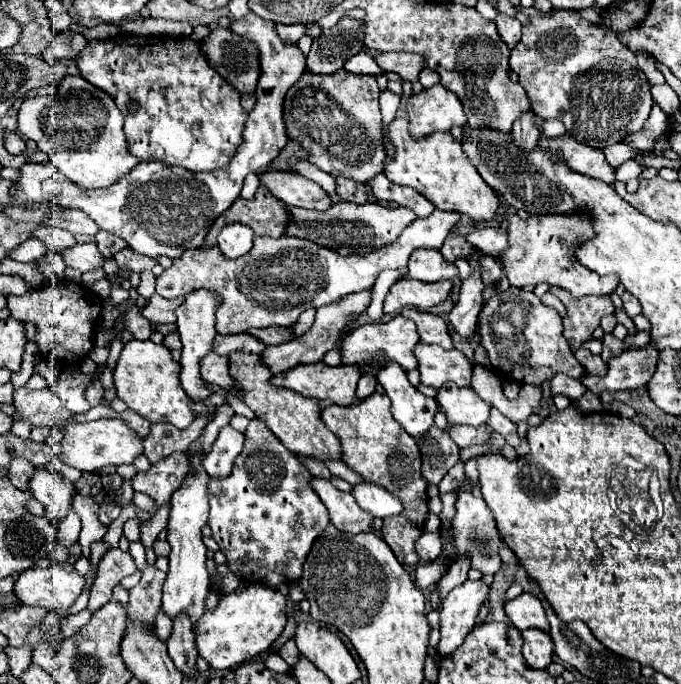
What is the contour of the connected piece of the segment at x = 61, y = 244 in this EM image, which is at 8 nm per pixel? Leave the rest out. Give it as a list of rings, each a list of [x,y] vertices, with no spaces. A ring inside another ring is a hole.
[[[48,225],[34,229],[32,231],[32,237],[40,239],[50,253],[62,253],[64,249],[76,245],[74,235],[68,235],[68,231],[56,229],[56,227],[48,227]]]

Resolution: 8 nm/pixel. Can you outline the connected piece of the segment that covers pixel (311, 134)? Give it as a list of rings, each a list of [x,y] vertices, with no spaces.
[[[344,69],[332,75],[306,71],[284,99],[286,133],[308,153],[312,165],[330,175],[344,175],[358,183],[368,183],[368,179],[384,169],[386,159],[378,95],[376,75],[354,75]]]

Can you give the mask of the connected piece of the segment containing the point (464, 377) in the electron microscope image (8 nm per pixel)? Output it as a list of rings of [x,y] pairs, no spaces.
[[[418,343],[414,355],[420,363],[420,377],[424,385],[442,387],[448,381],[454,381],[460,387],[470,387],[474,365],[466,359],[464,353],[456,349],[442,349],[440,345]]]

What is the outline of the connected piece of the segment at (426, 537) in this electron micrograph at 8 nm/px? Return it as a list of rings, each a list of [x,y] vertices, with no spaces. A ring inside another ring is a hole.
[[[424,531],[416,541],[416,553],[420,555],[422,563],[430,563],[440,555],[440,537],[438,533]]]

